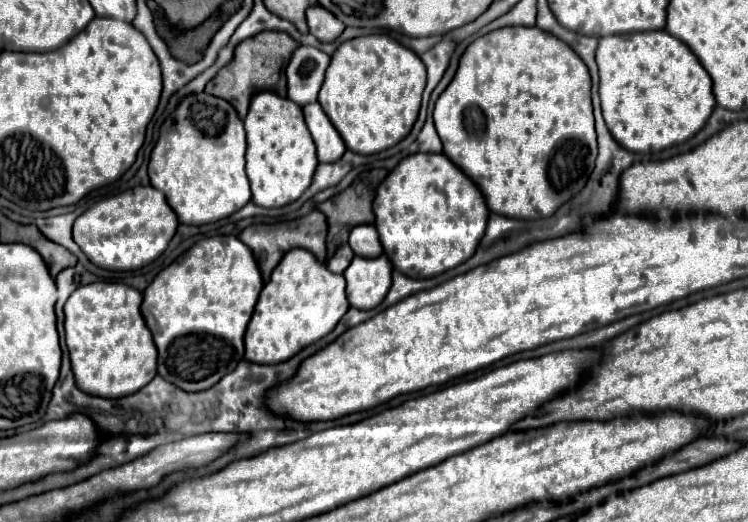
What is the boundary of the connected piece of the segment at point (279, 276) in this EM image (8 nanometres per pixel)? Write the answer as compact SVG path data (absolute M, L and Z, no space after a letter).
M291 249L291 253L285 253L259 295L245 331L245 359L251 363L285 361L301 347L327 335L347 309L345 277L331 273L323 263L315 261L307 249Z

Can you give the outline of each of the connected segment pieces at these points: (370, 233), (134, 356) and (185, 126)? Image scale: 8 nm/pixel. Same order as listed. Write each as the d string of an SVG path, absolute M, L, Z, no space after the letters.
M357 225L355 229L351 229L349 245L355 251L355 255L361 257L379 257L383 253L379 233L373 225Z
M123 283L79 287L65 305L65 341L79 389L97 397L125 397L157 375L157 349L141 315L143 293Z
M191 93L183 97L161 125L157 145L151 151L149 179L155 189L165 193L177 219L187 225L213 223L247 205L251 201L251 191L245 175L245 129L233 105L209 93Z

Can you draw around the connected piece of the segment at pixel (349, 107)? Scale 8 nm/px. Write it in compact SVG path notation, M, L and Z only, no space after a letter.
M365 35L337 47L317 101L327 117L331 117L347 149L359 155L371 155L393 147L411 131L423 89L425 65L419 55L389 35Z

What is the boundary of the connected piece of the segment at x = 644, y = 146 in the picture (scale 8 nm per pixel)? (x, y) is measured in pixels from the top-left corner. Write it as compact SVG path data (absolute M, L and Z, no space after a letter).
M667 31L599 39L599 97L609 133L629 151L663 151L693 137L715 109L711 77L693 51Z

